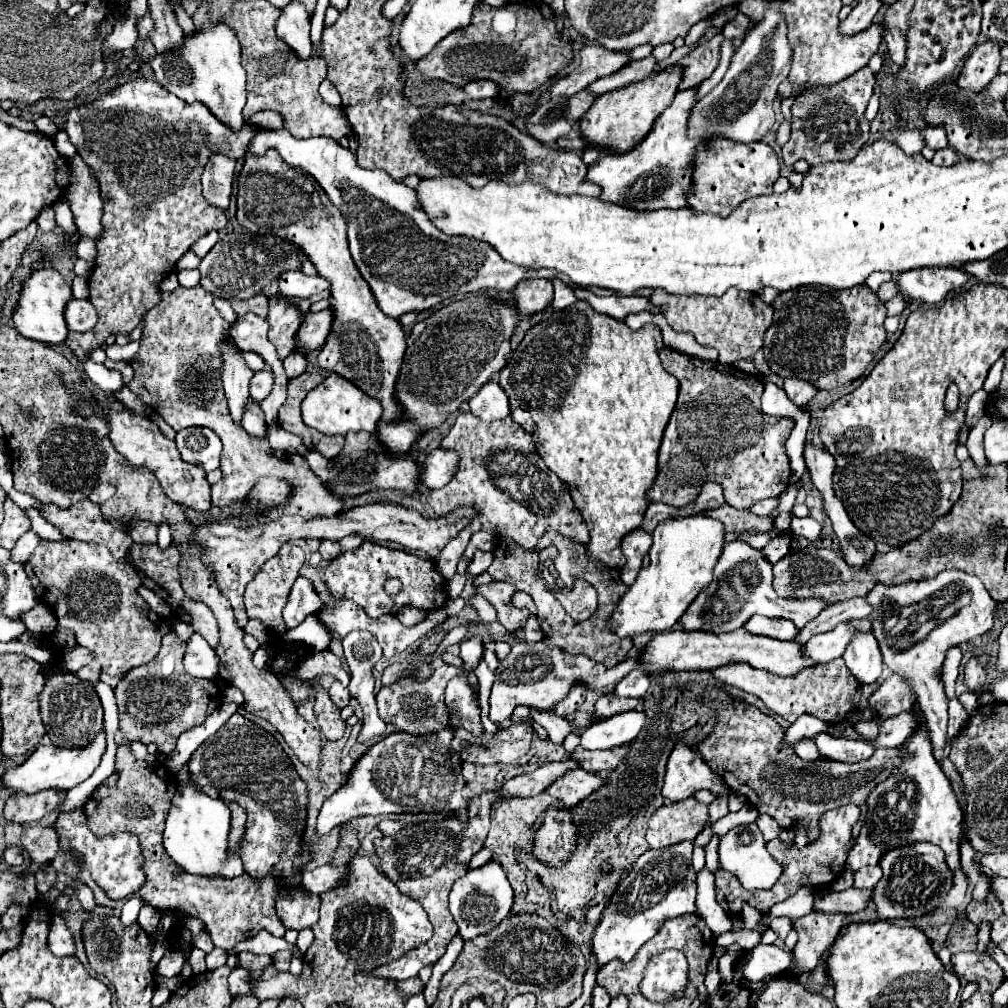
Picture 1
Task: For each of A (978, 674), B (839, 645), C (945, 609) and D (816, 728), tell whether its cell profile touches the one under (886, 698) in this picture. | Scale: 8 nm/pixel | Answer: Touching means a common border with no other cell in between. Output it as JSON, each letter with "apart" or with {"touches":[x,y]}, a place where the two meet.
{"A":"apart","B":"apart","C":{"touches":[909,686]},"D":"apart"}

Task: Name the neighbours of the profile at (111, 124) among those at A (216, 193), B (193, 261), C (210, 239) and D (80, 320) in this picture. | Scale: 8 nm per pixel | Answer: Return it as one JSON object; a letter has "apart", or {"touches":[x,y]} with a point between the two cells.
{"A":{"touches":[202,174]},"B":{"touches":[180,257]},"C":{"touches":[202,236]},"D":{"touches":[96,322]}}

